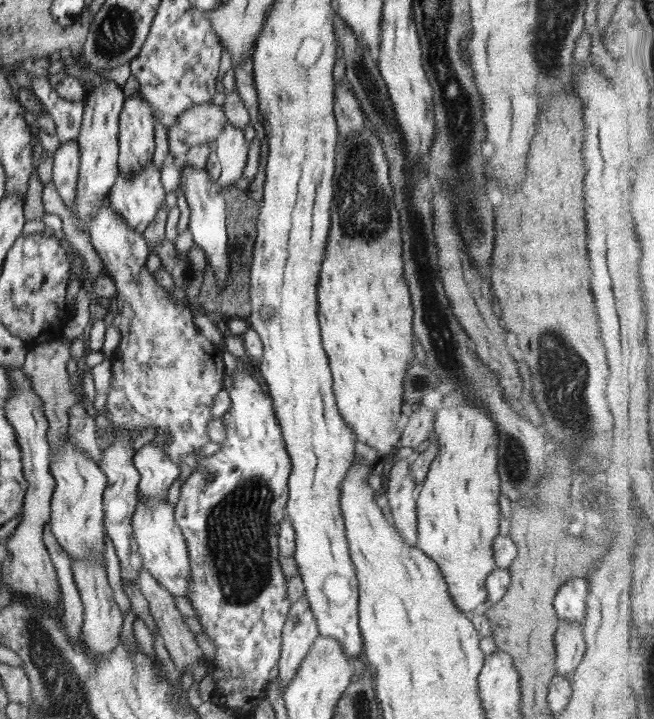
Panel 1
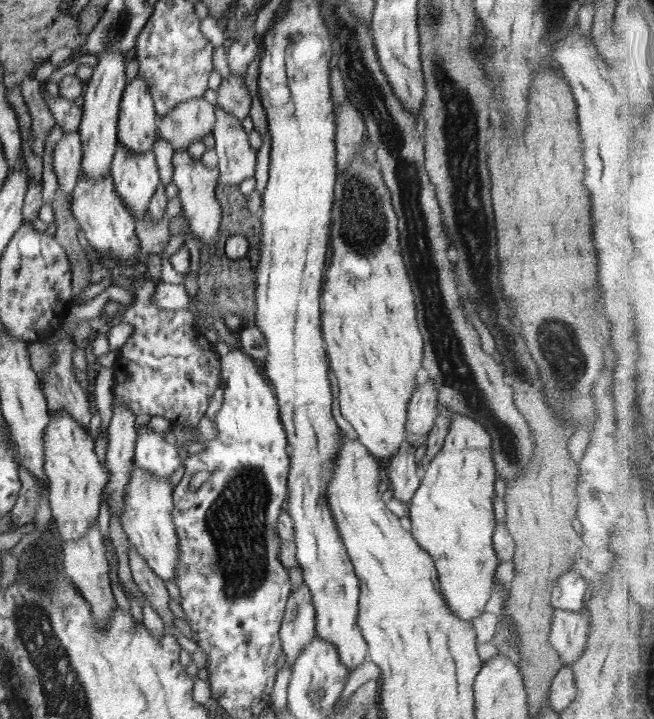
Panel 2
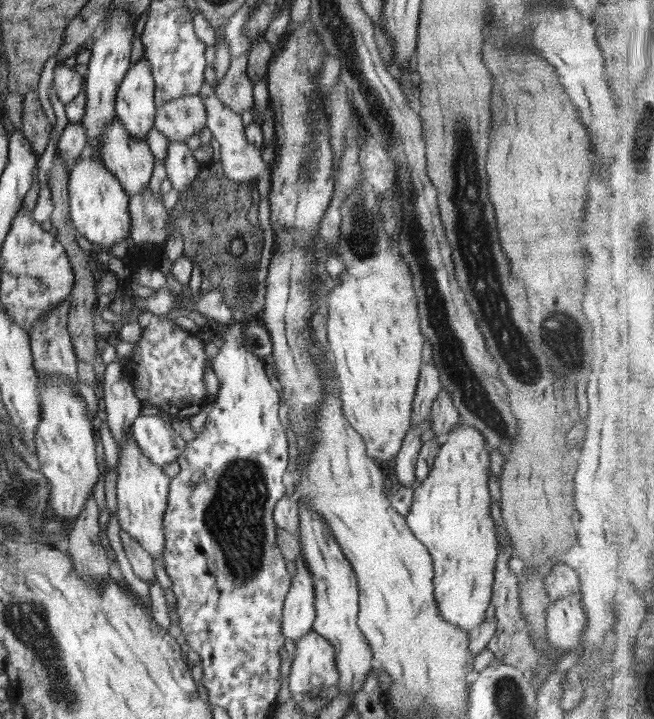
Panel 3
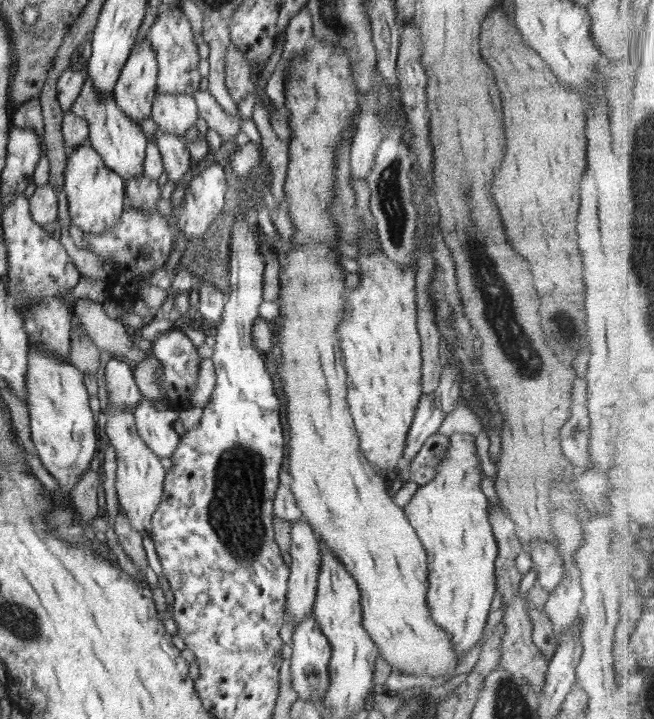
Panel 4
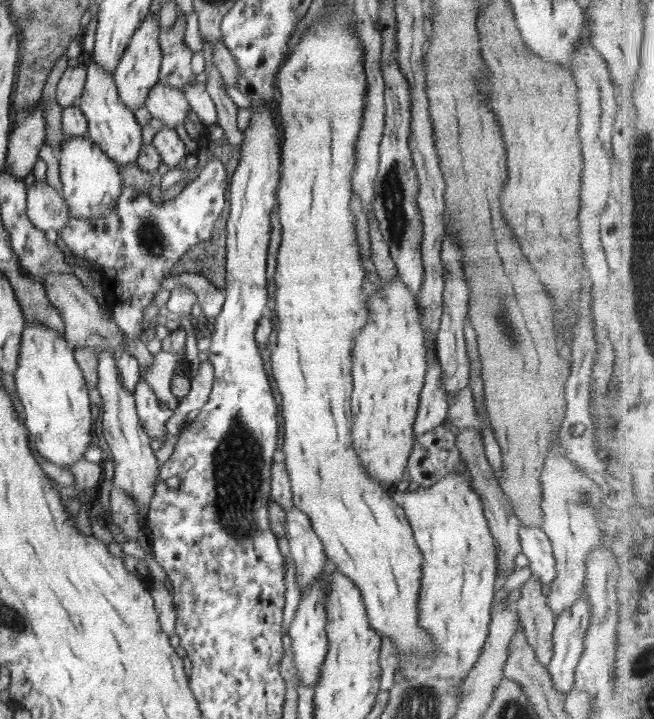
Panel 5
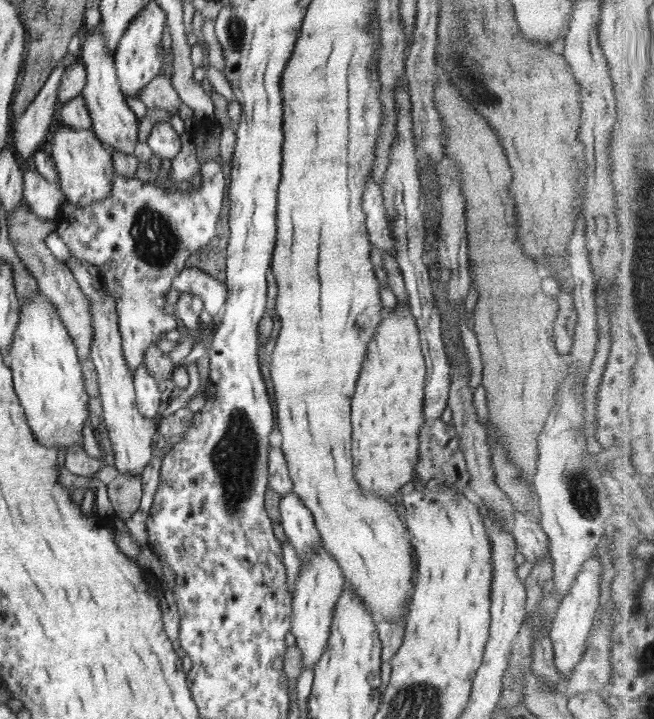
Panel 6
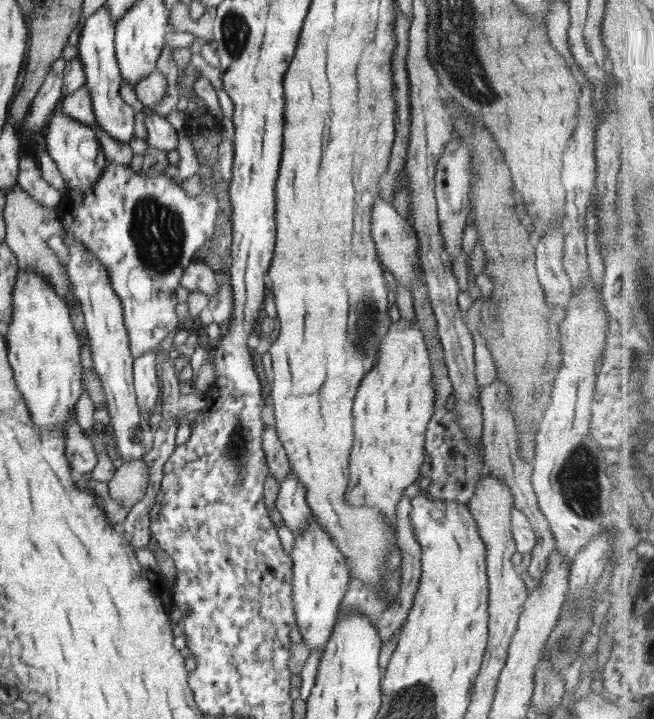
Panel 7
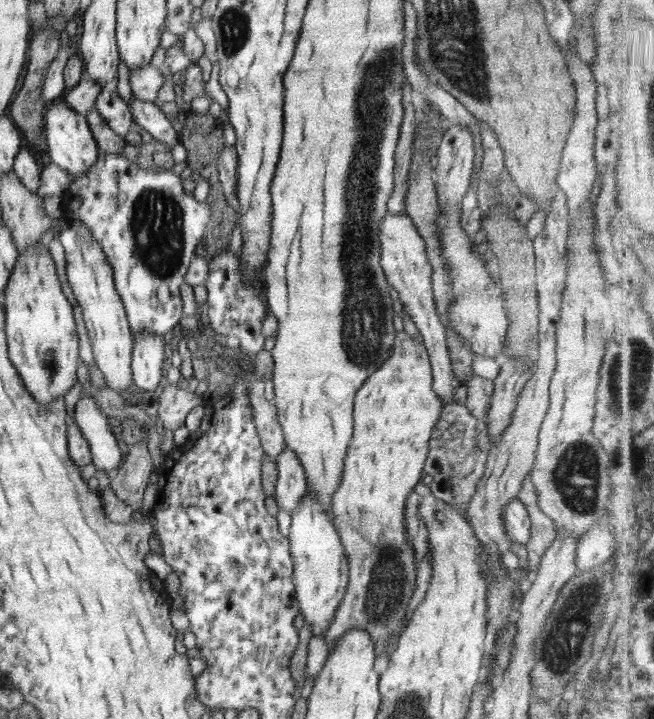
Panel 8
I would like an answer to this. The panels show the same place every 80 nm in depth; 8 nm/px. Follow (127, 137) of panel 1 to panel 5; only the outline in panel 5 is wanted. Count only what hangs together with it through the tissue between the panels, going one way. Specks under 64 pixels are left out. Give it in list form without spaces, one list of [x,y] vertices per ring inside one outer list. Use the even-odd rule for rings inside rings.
[[[148,13],[142,24],[138,26],[138,30],[134,31],[134,36],[130,38],[130,44],[126,46],[126,52],[113,74],[118,96],[132,112],[140,106],[145,106],[148,92],[159,82],[162,50],[158,44],[158,30],[160,30],[159,14]]]

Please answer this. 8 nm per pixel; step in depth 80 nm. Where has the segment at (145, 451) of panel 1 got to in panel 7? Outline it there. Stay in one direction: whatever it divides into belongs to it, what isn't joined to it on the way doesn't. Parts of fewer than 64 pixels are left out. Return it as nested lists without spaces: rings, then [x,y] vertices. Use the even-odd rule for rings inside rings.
[[[157,349],[143,352],[133,359],[133,383],[140,409],[152,413],[156,401],[160,398],[160,382],[157,375]]]

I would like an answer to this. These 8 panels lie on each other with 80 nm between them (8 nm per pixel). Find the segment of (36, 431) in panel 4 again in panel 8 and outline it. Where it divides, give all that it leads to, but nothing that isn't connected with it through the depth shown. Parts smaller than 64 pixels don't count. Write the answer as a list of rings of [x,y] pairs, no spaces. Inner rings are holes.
[[[44,245],[19,252],[4,295],[9,359],[35,401],[49,405],[58,397],[64,397],[69,388],[78,383],[79,356],[72,306],[62,291],[52,255]]]

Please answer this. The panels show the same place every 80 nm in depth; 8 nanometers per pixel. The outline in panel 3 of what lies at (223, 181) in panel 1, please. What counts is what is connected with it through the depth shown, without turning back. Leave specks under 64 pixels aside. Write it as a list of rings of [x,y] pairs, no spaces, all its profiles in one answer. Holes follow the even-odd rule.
[[[215,95],[203,98],[203,103],[207,116],[205,126],[210,129],[213,137],[218,140],[220,147],[221,159],[216,167],[228,180],[236,184],[259,178],[260,196],[262,198],[268,198],[271,189],[271,170],[261,158],[261,150],[254,148],[248,143],[241,115],[236,114],[231,108],[228,108],[220,99],[217,99]]]

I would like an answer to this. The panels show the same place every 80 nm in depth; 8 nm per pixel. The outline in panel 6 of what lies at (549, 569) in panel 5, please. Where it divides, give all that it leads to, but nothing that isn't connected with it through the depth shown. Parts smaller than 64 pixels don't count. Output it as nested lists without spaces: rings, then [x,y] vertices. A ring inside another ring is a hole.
[[[514,513],[512,535],[517,544],[517,550],[534,566],[549,555],[549,537],[543,532],[540,524],[533,522],[524,513]]]

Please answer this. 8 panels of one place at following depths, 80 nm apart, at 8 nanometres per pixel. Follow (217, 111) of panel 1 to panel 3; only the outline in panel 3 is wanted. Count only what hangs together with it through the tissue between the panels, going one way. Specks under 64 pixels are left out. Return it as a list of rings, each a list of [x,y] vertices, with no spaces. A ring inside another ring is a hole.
[[[198,95],[176,98],[161,105],[155,110],[155,127],[170,142],[182,142],[185,138],[196,135],[205,127],[206,109]]]

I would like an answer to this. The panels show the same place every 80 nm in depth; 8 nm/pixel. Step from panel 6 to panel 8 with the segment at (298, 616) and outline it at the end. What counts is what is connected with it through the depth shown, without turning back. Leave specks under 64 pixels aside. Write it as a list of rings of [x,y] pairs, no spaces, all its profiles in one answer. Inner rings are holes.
[[[306,491],[298,508],[292,511],[289,545],[292,554],[293,574],[297,601],[304,623],[310,626],[310,634],[323,638],[332,624],[335,610],[347,591],[349,581],[348,558],[343,544],[324,508]]]

